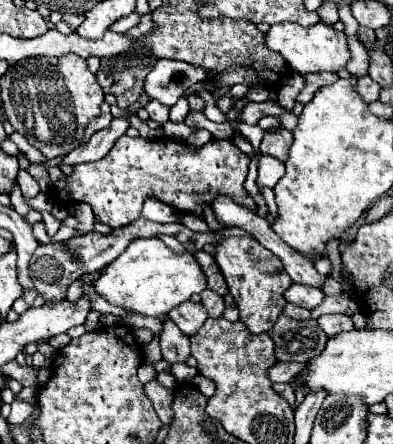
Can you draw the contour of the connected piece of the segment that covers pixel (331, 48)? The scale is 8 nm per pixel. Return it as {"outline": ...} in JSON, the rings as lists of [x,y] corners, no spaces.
{"outline":[[[282,22],[270,26],[266,32],[266,46],[286,58],[286,62],[296,70],[298,74],[314,74],[314,72],[340,72],[346,68],[350,60],[350,50],[348,50],[348,40],[344,32],[334,30],[330,24],[316,22],[316,26],[298,26],[292,22]]]}

